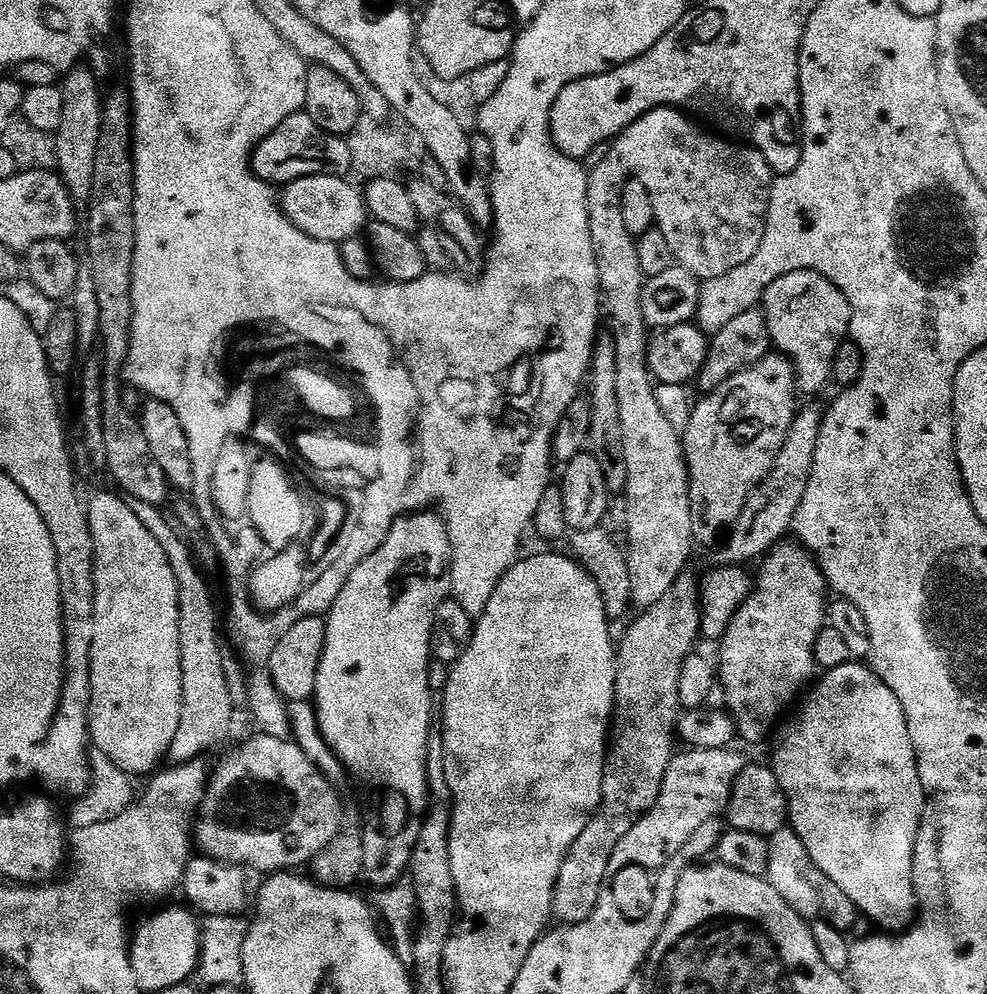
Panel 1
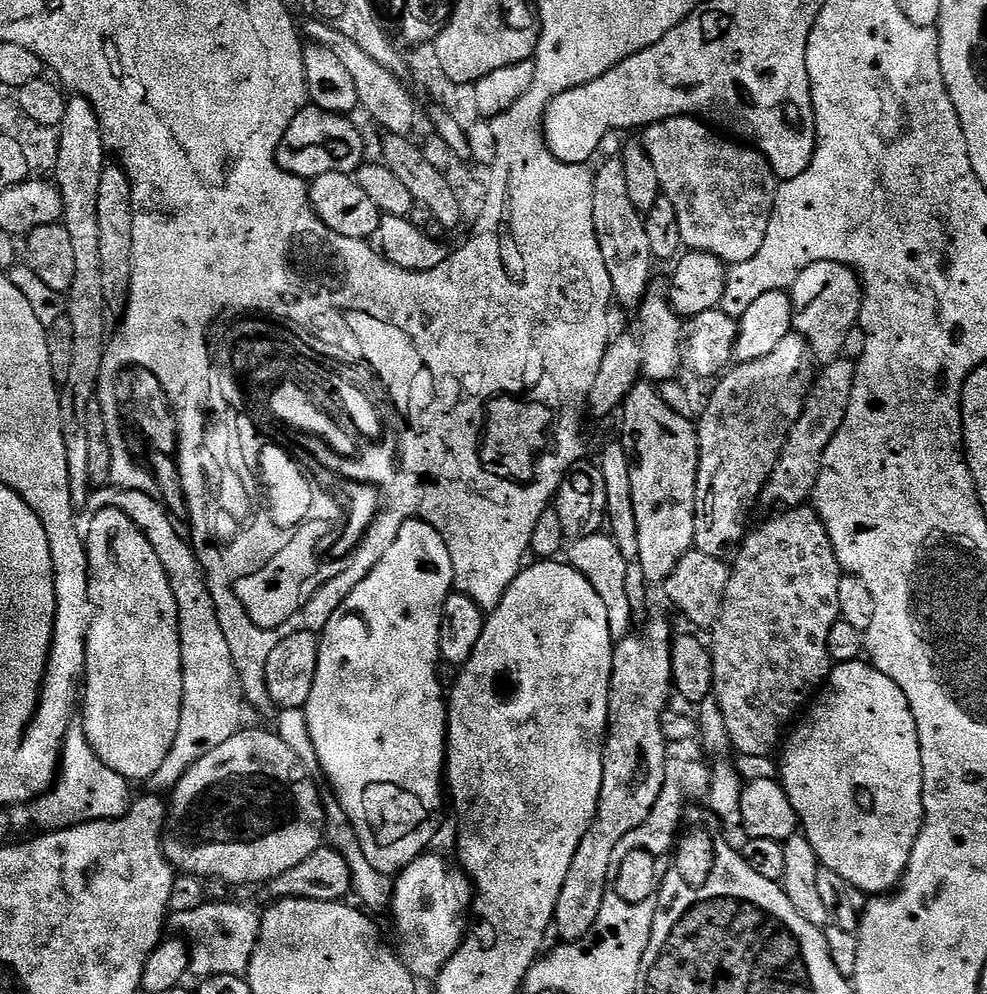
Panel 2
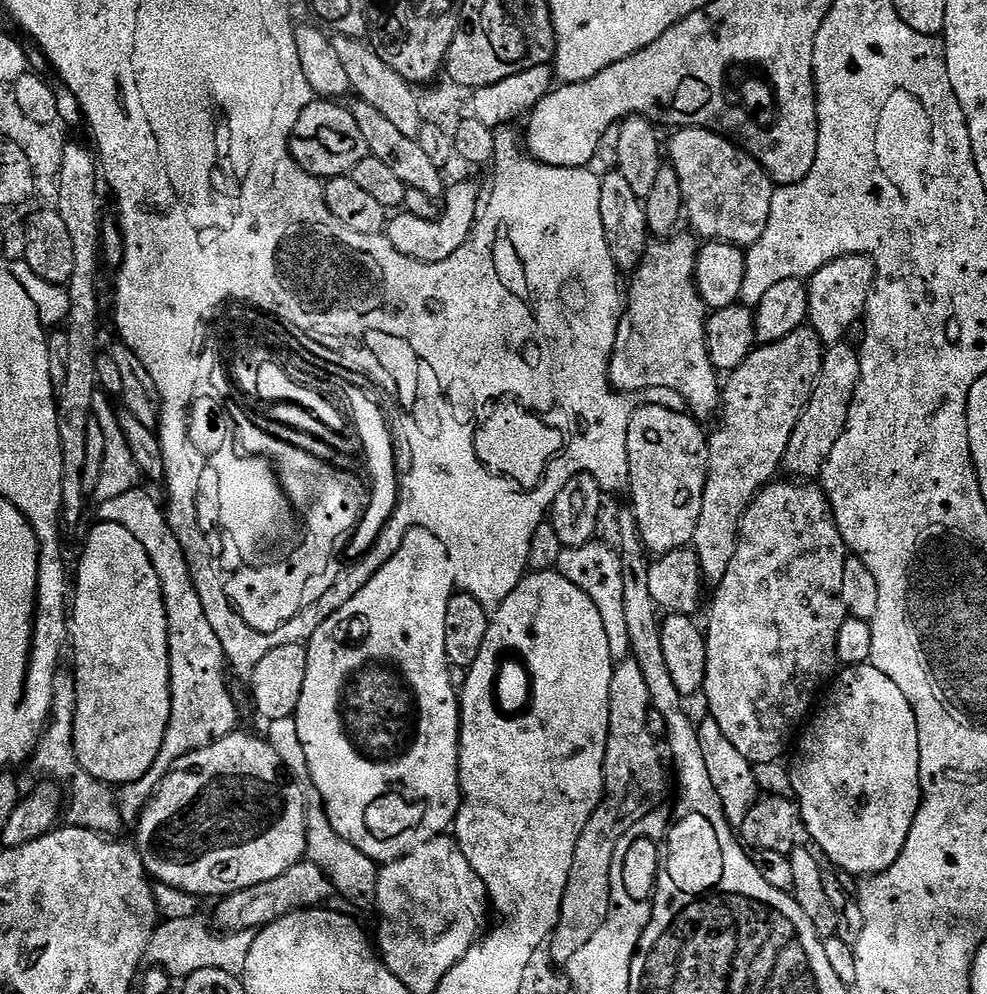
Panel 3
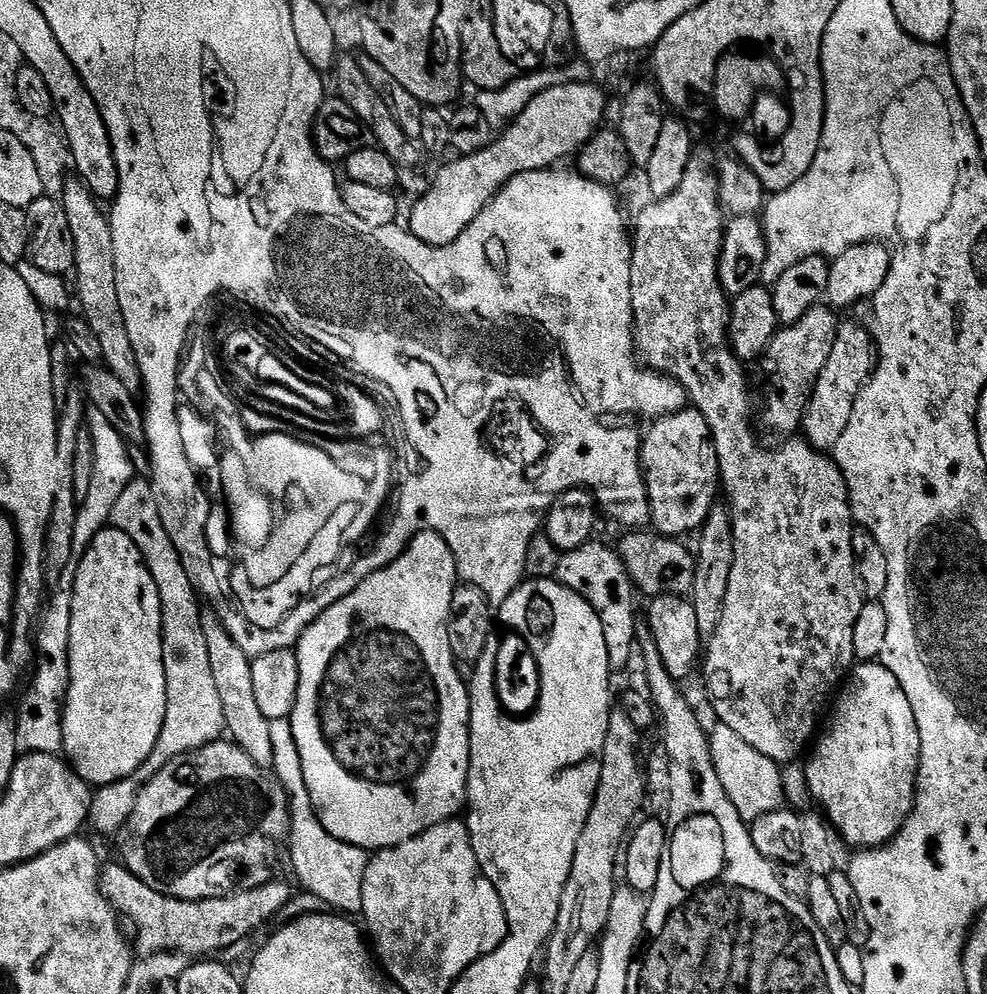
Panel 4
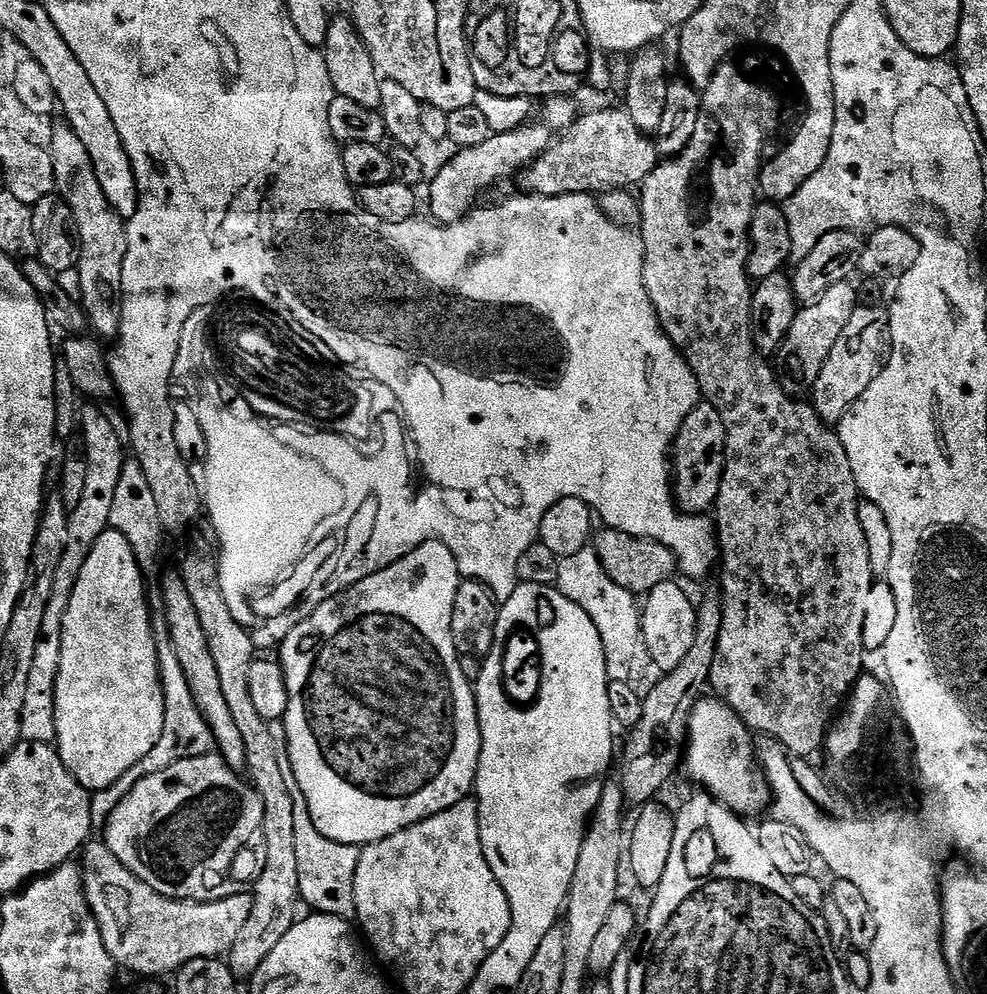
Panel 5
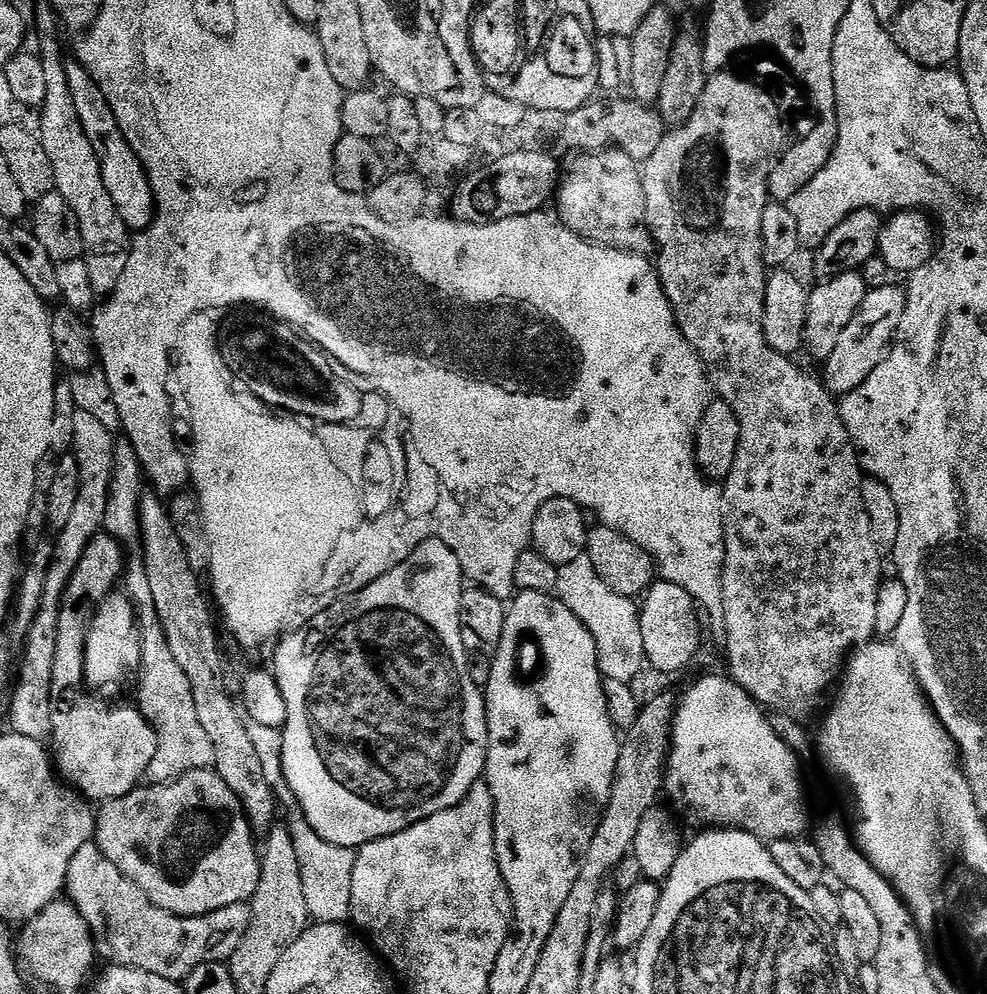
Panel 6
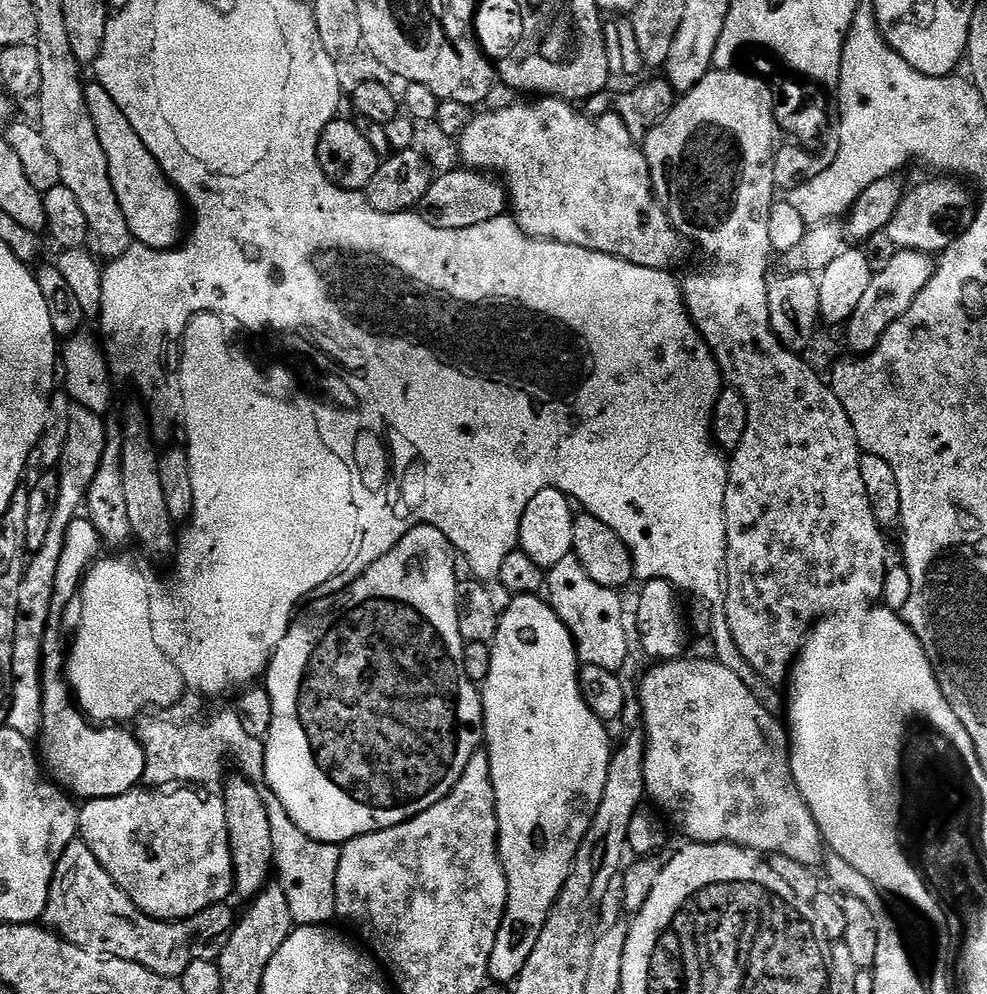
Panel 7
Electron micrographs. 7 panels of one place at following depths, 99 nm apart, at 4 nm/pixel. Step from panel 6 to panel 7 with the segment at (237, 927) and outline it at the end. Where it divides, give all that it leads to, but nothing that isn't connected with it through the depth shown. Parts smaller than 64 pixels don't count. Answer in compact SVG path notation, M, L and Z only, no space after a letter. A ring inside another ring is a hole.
M77 838L70 842L70 846L66 846L66 850L58 862L52 879L52 889L48 895L48 909L45 910L43 919L49 929L55 930L69 944L103 956L138 962L163 976L179 978L184 975L186 966L190 966L192 960L216 960L222 954L226 942L230 942L230 934L236 929L238 919L237 913L232 913L228 907L227 903L216 904L213 908L198 913L190 920L179 922L155 920L154 917L147 916L119 888L114 882L114 878L110 878L110 874L106 874L106 870L98 862L98 858L94 858L90 846L86 846L83 840Z

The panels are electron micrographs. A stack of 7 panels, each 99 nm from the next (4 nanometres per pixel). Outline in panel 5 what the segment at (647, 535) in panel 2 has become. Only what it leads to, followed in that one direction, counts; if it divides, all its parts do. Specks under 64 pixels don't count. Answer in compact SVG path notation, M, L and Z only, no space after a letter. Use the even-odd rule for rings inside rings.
M707 402L694 406L678 425L676 440L670 449L672 494L679 511L689 516L699 516L715 505L722 486L725 450L726 426L722 422L722 414L718 414L718 410Z

